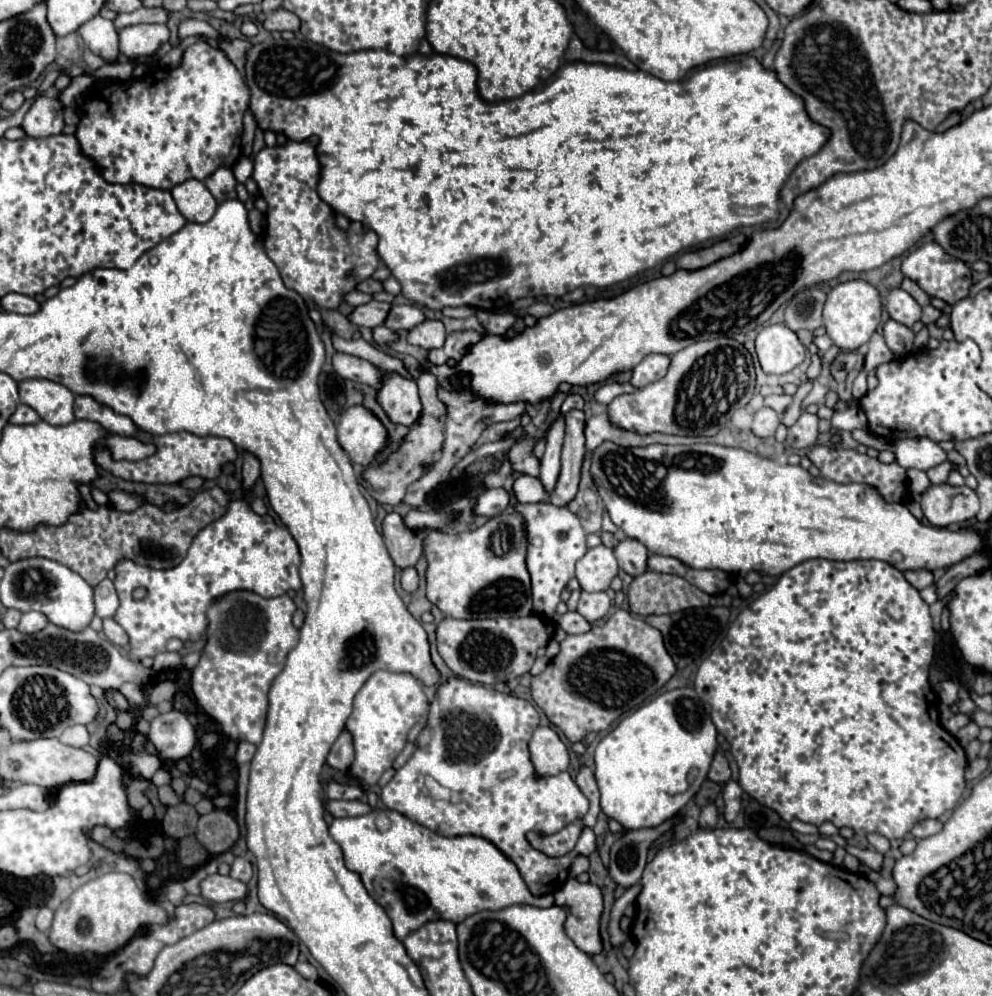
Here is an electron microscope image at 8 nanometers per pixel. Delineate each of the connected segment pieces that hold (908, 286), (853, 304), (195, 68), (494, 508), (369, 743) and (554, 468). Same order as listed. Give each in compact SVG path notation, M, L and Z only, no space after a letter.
M904 278L904 282L902 282L902 288L920 304L920 306L926 306L926 304L930 304L930 300L932 300L932 296L928 296L916 282L912 282L910 278Z
M864 280L842 282L828 292L828 298L824 304L824 326L826 326L828 336L838 348L856 350L862 344L866 344L870 336L876 332L880 324L880 312L882 312L880 294L872 284Z
M196 42L186 48L182 64L176 68L152 70L152 78L146 76L132 86L126 86L121 80L104 84L104 98L102 86L96 86L82 106L76 138L80 140L82 152L100 164L106 180L172 190L176 184L190 178L204 180L204 176L220 166L234 166L240 156L242 116L248 102L250 90L228 56L206 42Z
M490 488L486 490L482 496L478 496L476 502L476 514L482 516L496 516L502 510L506 510L510 506L510 492L504 488Z
M388 670L374 672L356 694L352 714L346 722L346 732L352 734L356 750L356 760L350 772L368 786L374 786L392 766L394 758L402 752L410 728L420 720L424 712L428 712L428 700L416 678Z
M558 414L546 438L546 452L544 452L544 458L540 464L540 476L538 476L542 478L542 486L546 492L554 490L560 474L562 438L564 438L564 416Z

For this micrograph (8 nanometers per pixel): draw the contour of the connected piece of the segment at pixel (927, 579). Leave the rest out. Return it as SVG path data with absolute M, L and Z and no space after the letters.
M922 568L922 570L906 570L904 576L906 576L906 580L908 580L914 588L918 588L918 590L934 584L934 574L932 574L930 570L924 570L924 568Z

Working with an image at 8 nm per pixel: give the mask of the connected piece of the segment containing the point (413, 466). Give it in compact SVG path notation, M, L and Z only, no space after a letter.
M422 370L416 384L418 384L418 390L420 390L420 398L424 400L424 408L428 408L428 412L424 412L424 420L420 420L420 424L416 424L416 428L410 430L404 444L396 452L390 454L386 464L370 466L370 468L364 470L364 482L362 484L378 504L390 504L390 506L400 504L404 500L406 488L426 472L426 468L434 462L434 456L442 450L442 444L444 444L444 412L446 412L446 406L436 396L438 378L432 372Z

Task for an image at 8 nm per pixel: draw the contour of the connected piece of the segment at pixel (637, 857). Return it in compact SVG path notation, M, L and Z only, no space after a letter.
M668 820L658 828L642 828L642 830L624 830L622 836L614 842L610 850L610 876L618 886L630 888L638 884L642 870L646 866L646 852L650 844L672 828L676 820Z

